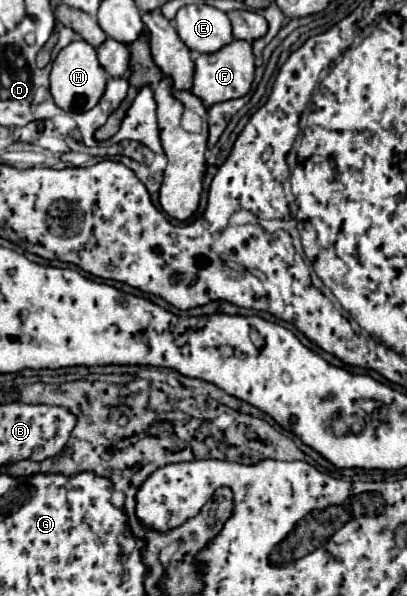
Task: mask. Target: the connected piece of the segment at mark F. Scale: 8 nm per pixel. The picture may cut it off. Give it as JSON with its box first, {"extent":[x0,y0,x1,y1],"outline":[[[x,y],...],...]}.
{"extent":[192,39,254,107],"outline":[[[236,39],[216,53],[198,55],[194,65],[196,65],[196,71],[194,71],[192,93],[200,97],[206,107],[228,101],[228,99],[244,97],[250,91],[250,85],[254,81],[254,55],[252,55],[252,43],[248,41]]]}

